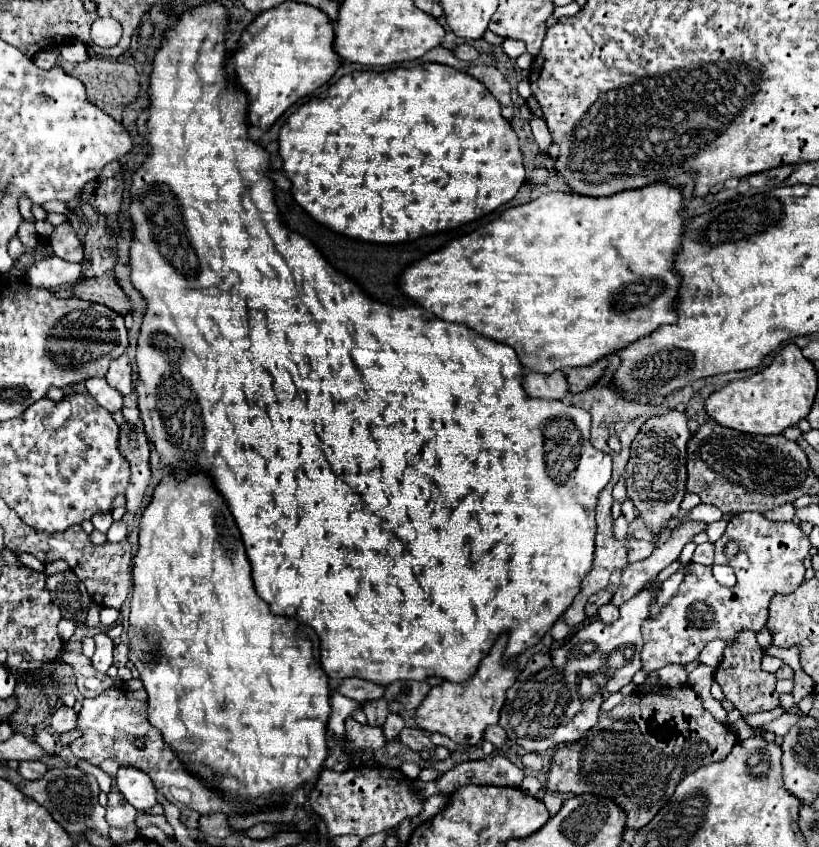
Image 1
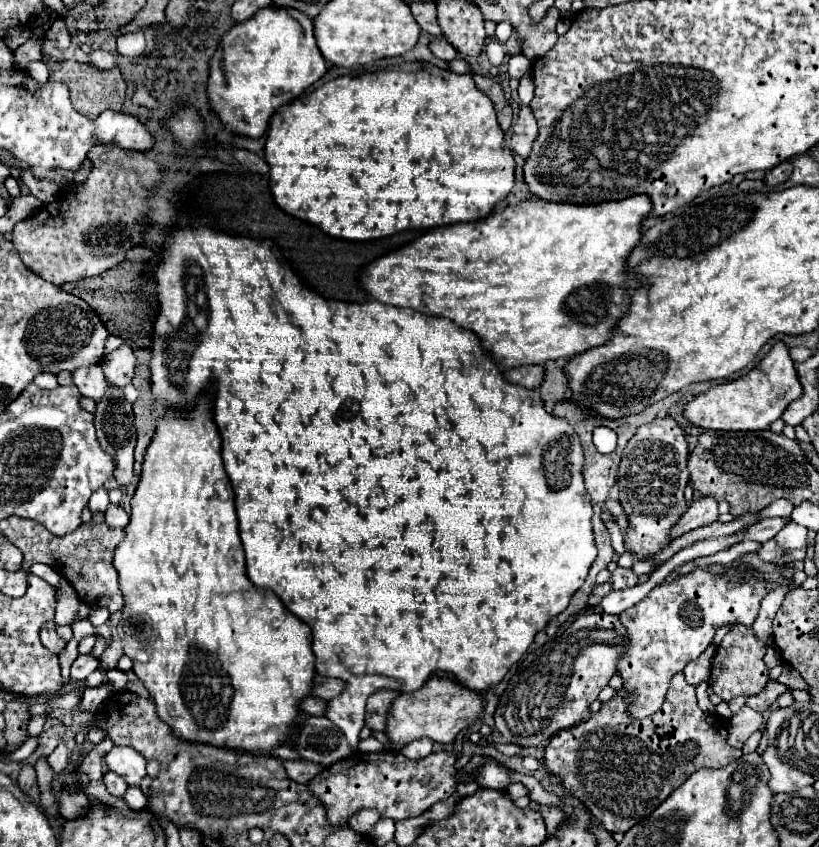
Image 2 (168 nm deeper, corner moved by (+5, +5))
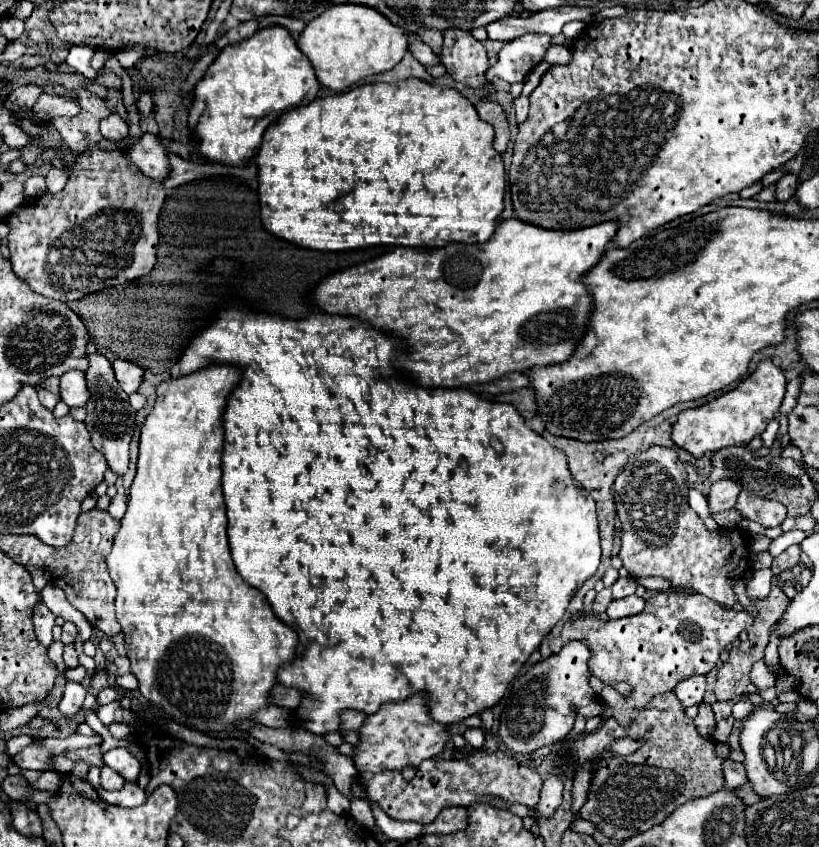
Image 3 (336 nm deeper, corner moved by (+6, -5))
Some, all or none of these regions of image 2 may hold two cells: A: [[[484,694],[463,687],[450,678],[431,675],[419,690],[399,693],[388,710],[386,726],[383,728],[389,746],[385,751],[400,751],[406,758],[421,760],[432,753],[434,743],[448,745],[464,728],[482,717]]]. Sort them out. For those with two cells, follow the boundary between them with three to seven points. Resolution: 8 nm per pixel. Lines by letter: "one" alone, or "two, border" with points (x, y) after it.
A: two, border (434, 742), (428, 737), (420, 737), (412, 739), (398, 750)

